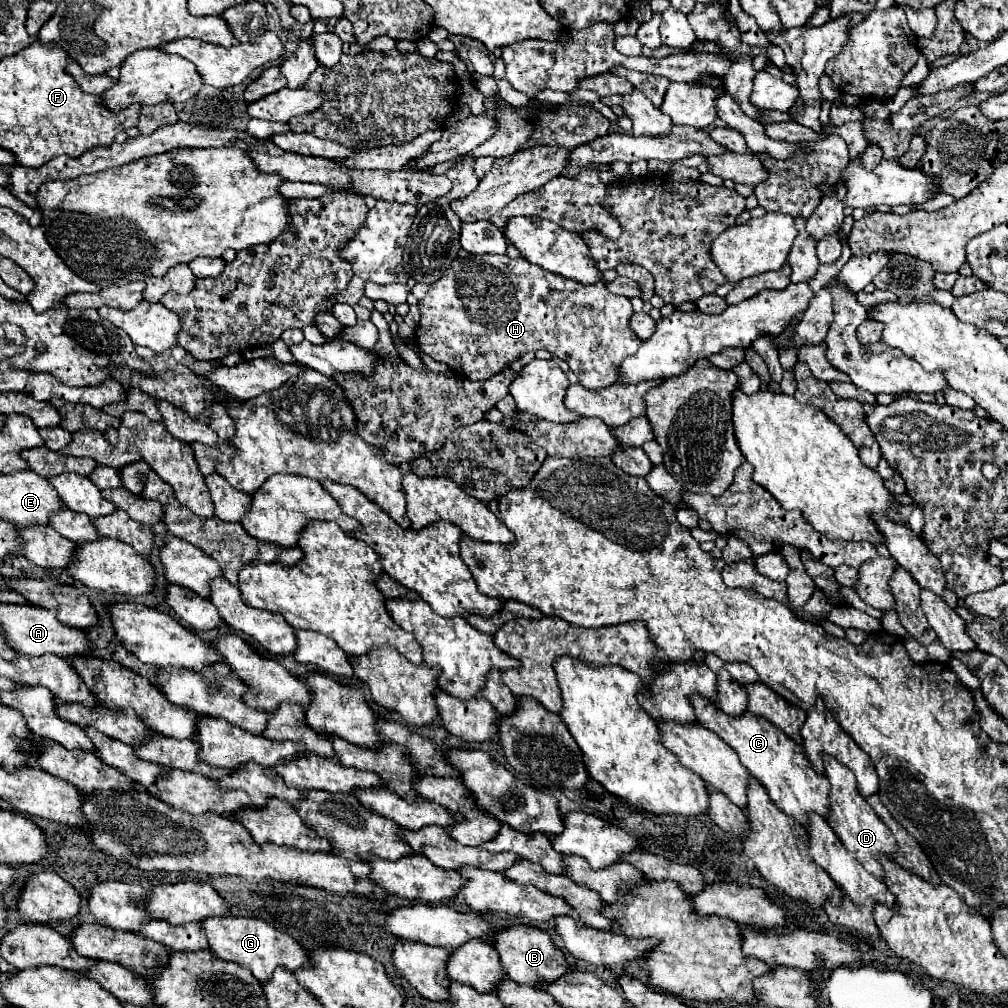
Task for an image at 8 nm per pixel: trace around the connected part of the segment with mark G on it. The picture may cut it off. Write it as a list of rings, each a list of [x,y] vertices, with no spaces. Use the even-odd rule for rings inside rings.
[[[214,916],[214,918],[208,918],[204,924],[200,924],[200,928],[206,932],[210,950],[218,958],[246,966],[260,982],[270,980],[276,966],[284,966],[286,970],[294,972],[296,968],[302,968],[308,964],[308,952],[292,936],[272,928],[270,924],[266,924],[260,918]]]

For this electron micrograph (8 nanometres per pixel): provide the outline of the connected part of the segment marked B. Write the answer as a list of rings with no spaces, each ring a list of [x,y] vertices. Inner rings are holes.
[[[526,924],[500,928],[494,934],[494,948],[500,952],[500,962],[506,970],[506,978],[510,978],[516,984],[538,986],[544,980],[552,982],[552,980],[558,980],[570,968],[564,958],[564,952],[554,946],[550,934]]]

